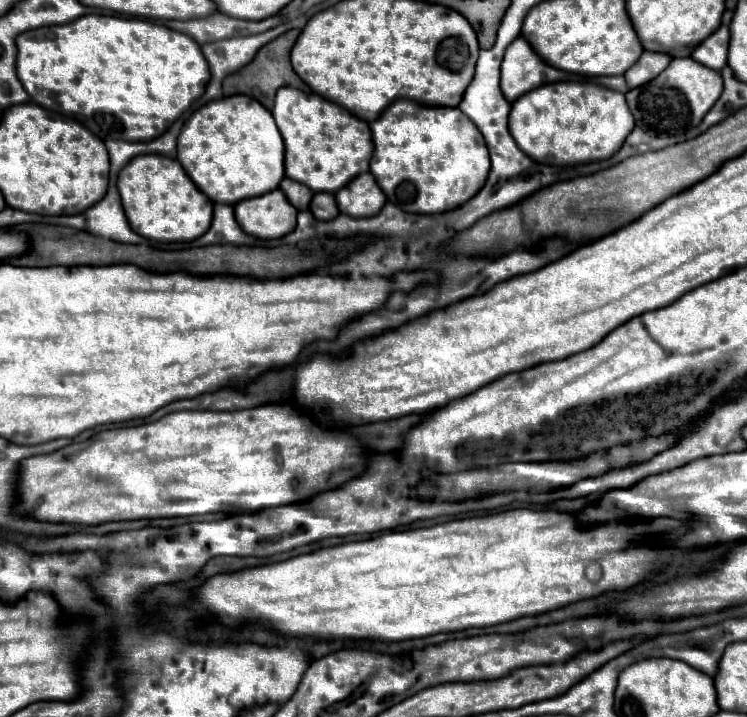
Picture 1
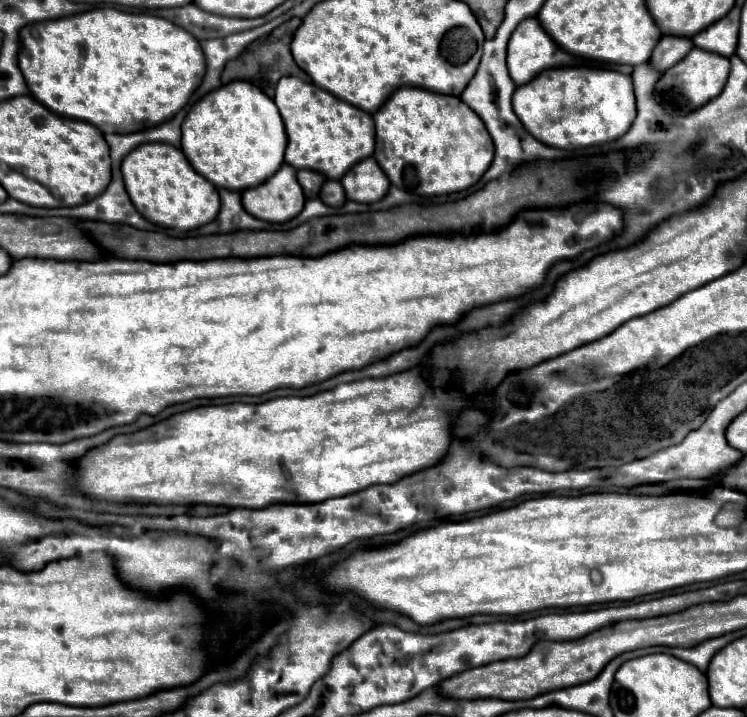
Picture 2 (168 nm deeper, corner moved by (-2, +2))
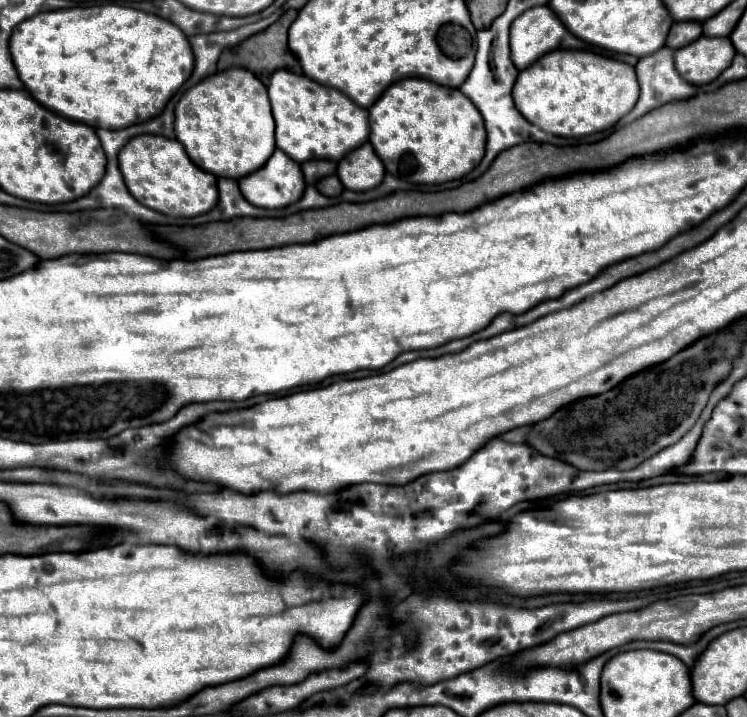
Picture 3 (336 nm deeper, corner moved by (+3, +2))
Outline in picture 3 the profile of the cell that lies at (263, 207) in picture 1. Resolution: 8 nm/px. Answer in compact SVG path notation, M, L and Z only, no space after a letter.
M277 149L259 171L239 179L239 189L255 207L283 209L301 199L305 181L299 163L291 163L291 159Z

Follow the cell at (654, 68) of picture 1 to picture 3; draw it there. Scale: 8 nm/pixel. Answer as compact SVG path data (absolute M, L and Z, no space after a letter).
M673 23L669 35L667 35L667 41L665 41L665 47L669 49L681 49L685 45L689 45L691 41L699 39L701 37L701 23Z

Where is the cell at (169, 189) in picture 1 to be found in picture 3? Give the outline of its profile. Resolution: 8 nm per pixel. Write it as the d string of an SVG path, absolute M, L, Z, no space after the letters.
M137 135L119 151L119 169L129 193L145 207L171 217L197 217L217 205L217 179L191 163L183 145L161 135Z

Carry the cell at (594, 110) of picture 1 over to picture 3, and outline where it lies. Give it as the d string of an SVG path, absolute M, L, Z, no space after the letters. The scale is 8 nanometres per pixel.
M553 51L519 73L513 101L535 127L557 137L583 137L613 127L639 97L635 69L591 51Z

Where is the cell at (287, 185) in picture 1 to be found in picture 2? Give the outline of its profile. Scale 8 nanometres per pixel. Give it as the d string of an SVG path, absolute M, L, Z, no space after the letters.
M298 171L298 181L304 189L304 195L310 197L318 197L322 183L326 181L324 175L316 175L316 171Z

